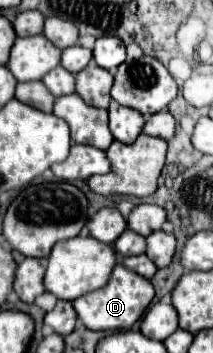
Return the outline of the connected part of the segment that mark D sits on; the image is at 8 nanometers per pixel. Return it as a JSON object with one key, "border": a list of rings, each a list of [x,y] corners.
{"border":[[[114,266],[106,286],[76,298],[72,304],[74,304],[74,310],[80,318],[80,322],[86,328],[90,328],[90,330],[122,330],[122,328],[130,328],[144,314],[144,310],[148,308],[152,298],[154,298],[154,288],[152,288],[150,280],[128,270],[126,266]]]}

